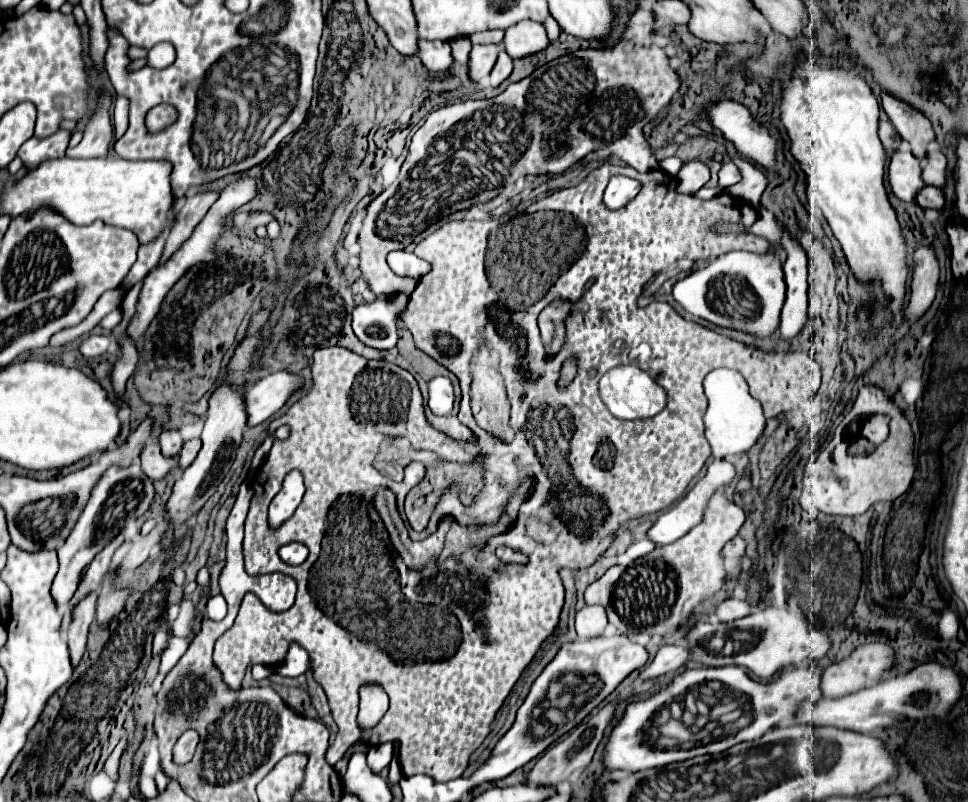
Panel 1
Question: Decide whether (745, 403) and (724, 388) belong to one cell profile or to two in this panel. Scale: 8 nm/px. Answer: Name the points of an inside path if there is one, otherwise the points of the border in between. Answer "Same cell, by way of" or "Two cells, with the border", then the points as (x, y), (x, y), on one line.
Same cell, by way of (735, 399)

